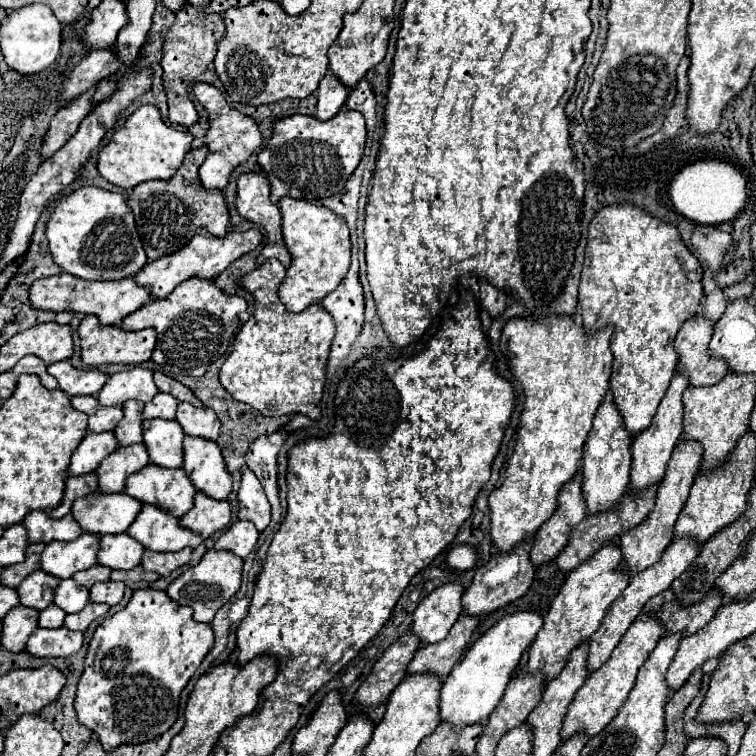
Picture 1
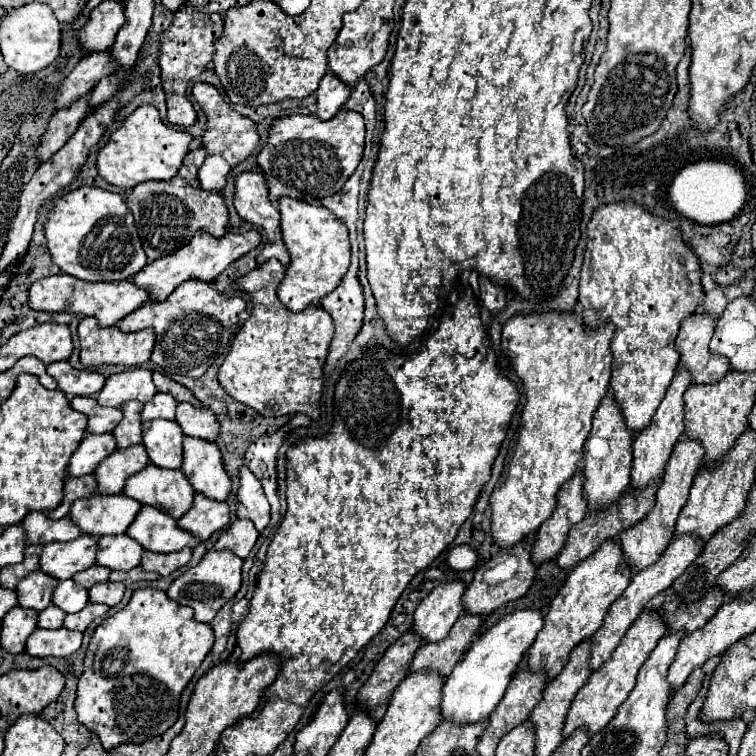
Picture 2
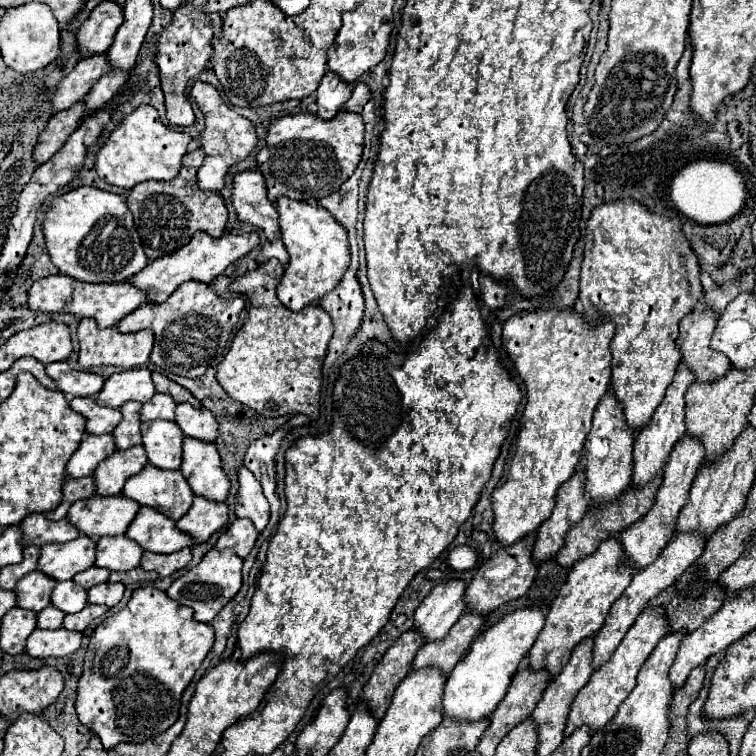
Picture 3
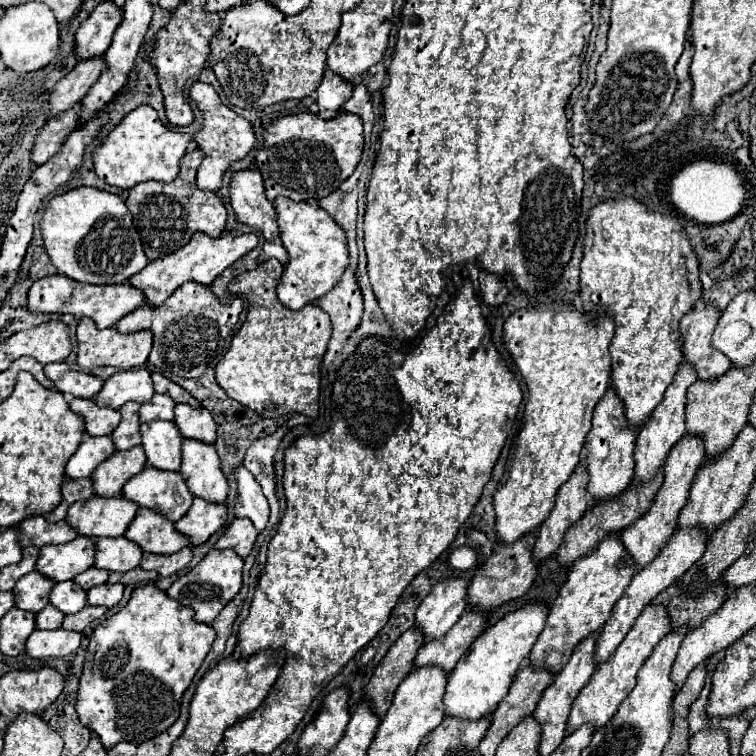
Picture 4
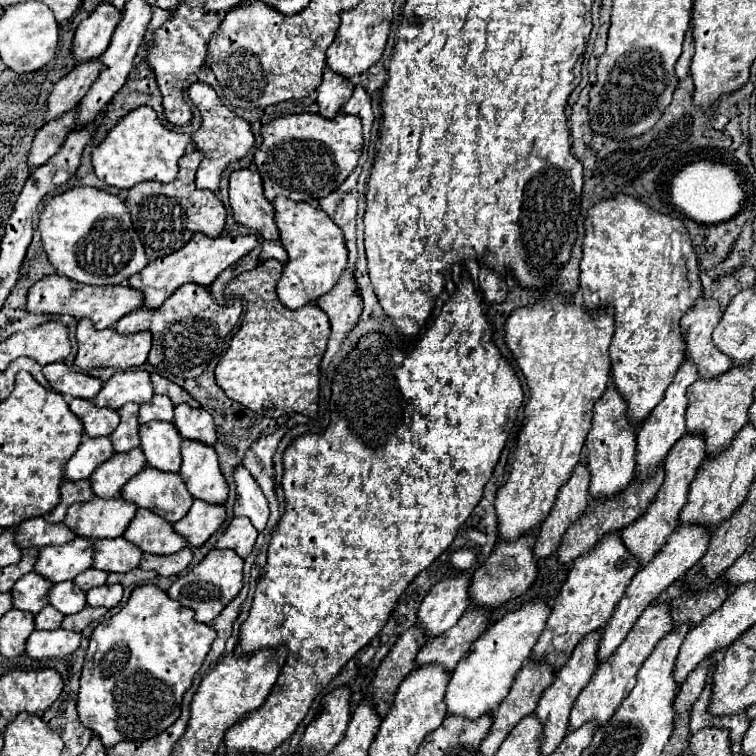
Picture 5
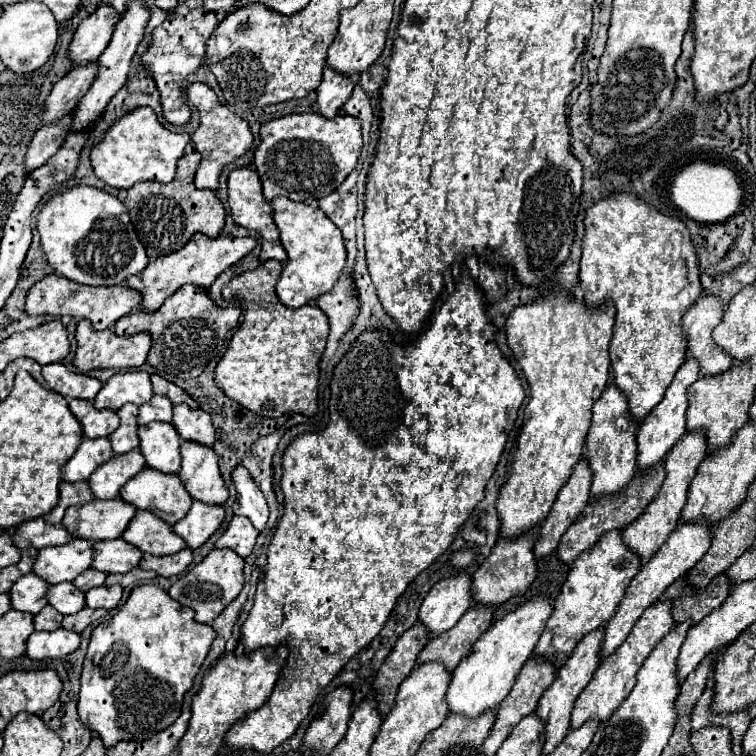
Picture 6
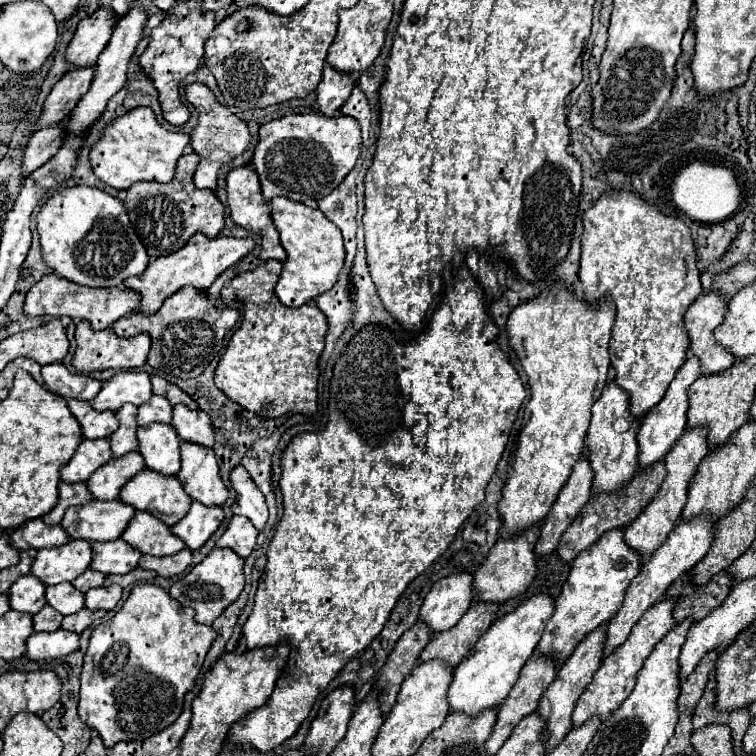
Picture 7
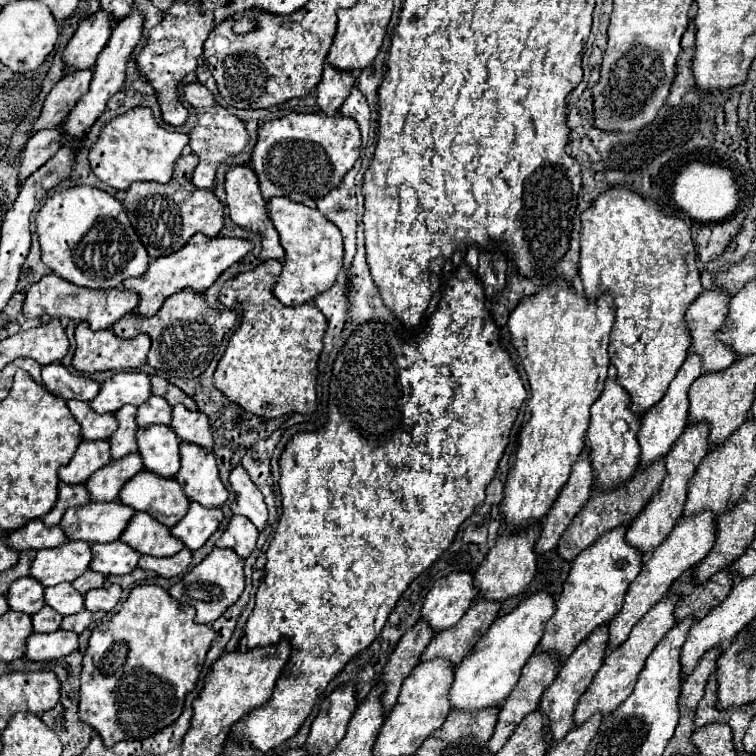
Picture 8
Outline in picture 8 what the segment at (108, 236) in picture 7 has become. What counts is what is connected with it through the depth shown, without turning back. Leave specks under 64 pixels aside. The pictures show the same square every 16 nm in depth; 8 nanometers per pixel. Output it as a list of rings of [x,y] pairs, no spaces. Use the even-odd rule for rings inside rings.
[[[72,186],[54,192],[36,216],[42,260],[54,274],[86,288],[122,286],[126,278],[142,276],[148,254],[138,240],[120,200],[92,186]]]

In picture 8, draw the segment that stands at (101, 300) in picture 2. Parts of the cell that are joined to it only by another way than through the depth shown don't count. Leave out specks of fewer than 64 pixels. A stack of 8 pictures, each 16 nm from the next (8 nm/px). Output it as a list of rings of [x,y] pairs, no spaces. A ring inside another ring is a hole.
[[[48,274],[40,282],[32,284],[30,290],[26,292],[24,316],[28,316],[28,318],[44,316],[44,314],[54,316],[54,318],[68,316],[72,320],[88,322],[92,330],[106,330],[106,328],[112,328],[112,324],[116,320],[130,314],[138,302],[140,302],[140,296],[136,296],[134,292],[128,292],[126,288],[108,288],[108,290],[80,288],[76,284],[68,284],[64,278],[60,278],[56,274]]]

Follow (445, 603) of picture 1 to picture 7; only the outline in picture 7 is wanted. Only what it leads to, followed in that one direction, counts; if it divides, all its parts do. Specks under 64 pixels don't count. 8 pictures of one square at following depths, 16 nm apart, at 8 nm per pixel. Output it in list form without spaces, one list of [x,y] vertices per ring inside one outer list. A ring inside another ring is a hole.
[[[460,572],[442,578],[426,594],[420,608],[420,620],[432,630],[432,634],[440,634],[462,618],[462,614],[470,608],[472,598],[474,592],[470,574]]]

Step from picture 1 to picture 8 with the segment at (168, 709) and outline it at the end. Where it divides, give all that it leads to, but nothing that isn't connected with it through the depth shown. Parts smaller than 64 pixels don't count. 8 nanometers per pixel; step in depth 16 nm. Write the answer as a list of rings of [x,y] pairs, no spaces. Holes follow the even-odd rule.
[[[134,586],[122,608],[106,624],[102,622],[92,630],[80,674],[80,718],[102,736],[104,746],[114,746],[122,740],[144,740],[164,730],[182,714],[184,696],[196,686],[214,638],[216,632],[210,626],[194,622],[190,606],[182,606],[160,586]]]

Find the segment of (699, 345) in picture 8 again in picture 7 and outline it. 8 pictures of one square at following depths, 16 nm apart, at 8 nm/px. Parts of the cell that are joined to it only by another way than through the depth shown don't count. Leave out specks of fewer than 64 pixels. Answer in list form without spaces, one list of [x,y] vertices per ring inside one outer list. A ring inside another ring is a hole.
[[[702,294],[684,314],[684,330],[690,340],[688,354],[700,360],[702,376],[720,374],[728,370],[734,360],[722,348],[712,344],[712,332],[724,318],[726,302],[718,294]]]

